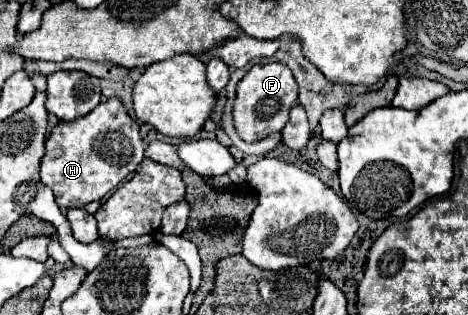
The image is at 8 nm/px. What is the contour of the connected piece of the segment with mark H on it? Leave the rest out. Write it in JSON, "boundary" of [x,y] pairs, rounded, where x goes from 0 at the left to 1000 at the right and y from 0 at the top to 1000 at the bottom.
{"boundary":[[[235,308],[209,327],[188,365],[158,384],[141,384],[141,390],[128,384],[115,403],[115,416],[98,448],[98,492],[90,505],[85,562],[90,562],[90,581],[115,606],[115,625],[128,663],[179,657],[192,638],[222,632],[239,600],[248,600],[261,575],[269,575],[274,556],[282,556],[291,530],[303,517],[303,505],[308,505],[308,454],[299,435],[295,390],[274,365],[256,308]]]}

